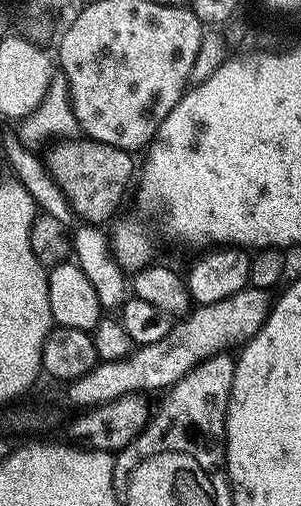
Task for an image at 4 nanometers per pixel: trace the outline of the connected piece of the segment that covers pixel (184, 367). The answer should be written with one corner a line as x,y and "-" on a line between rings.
248,285
244,290
235,292
235,296
227,296
227,300
215,300
215,304
197,306
181,321
170,325
163,340
142,346
118,362
101,362
87,376
72,383
68,387
70,400
81,406
79,408
92,408
123,394
176,386
180,378
187,376
211,356
233,352
233,349
236,351
250,342
267,320
271,309
269,297
270,291

